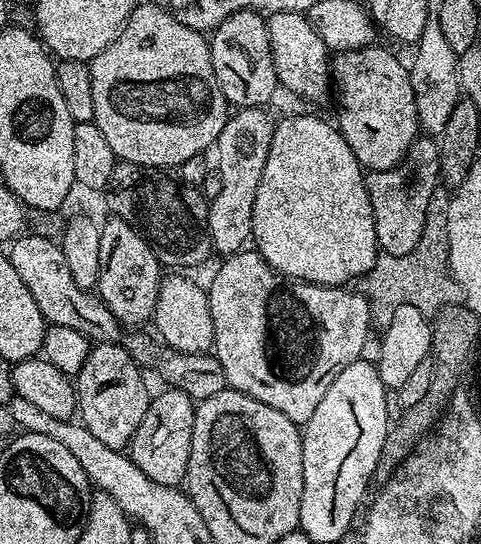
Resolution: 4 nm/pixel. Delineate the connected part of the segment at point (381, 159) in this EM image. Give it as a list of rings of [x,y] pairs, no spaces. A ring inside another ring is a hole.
[[[374,43],[365,49],[346,49],[338,52],[334,56],[337,58],[331,61],[331,73],[337,76],[337,89],[341,92],[341,114],[335,117],[335,124],[351,147],[355,159],[369,171],[400,165],[419,136],[415,95],[411,91],[406,62],[401,62],[391,50],[380,49],[379,46]]]

